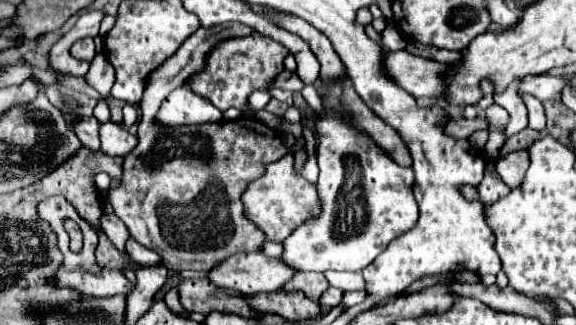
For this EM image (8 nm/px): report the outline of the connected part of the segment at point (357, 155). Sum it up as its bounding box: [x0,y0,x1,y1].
[278,17,418,271]

